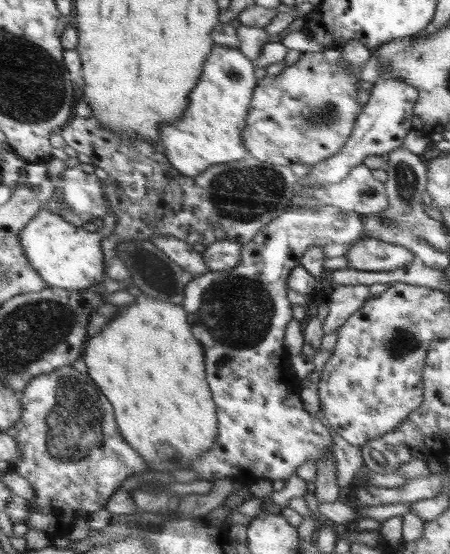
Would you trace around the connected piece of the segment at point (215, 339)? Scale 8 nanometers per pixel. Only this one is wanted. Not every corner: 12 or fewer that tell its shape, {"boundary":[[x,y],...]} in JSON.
{"boundary":[[291,206],[193,276],[218,434],[202,480],[286,480],[333,453],[284,348],[287,279],[358,213]]}

